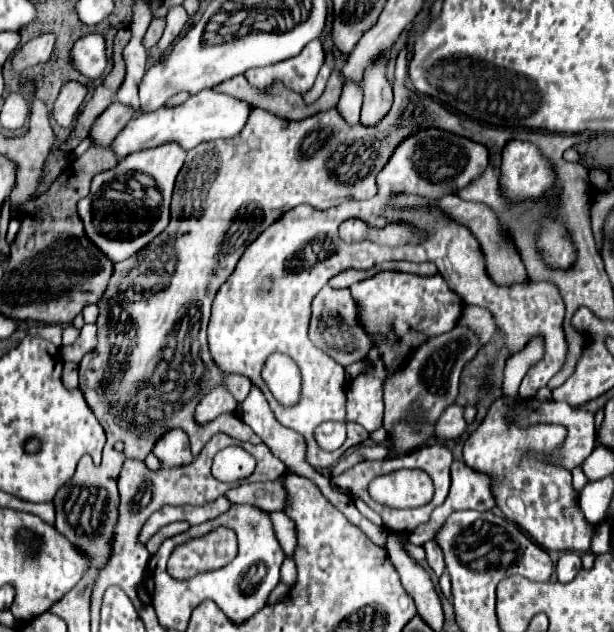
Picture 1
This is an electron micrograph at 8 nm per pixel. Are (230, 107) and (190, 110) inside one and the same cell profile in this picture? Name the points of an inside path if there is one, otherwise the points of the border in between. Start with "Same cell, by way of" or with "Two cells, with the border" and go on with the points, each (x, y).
Same cell, by way of (210, 109)

